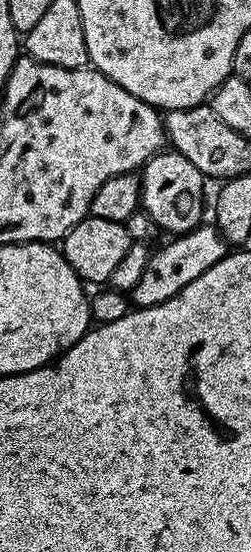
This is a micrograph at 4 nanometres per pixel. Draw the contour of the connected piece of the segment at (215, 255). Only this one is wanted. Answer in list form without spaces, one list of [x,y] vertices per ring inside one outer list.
[[[213,224],[196,226],[189,233],[169,241],[173,242],[167,243],[162,250],[154,249],[150,253],[143,268],[143,276],[139,276],[139,284],[135,284],[131,292],[134,307],[158,306],[163,304],[163,300],[171,300],[171,296],[175,296],[184,286],[191,284],[191,280],[199,280],[199,276],[203,276],[207,268],[219,264],[219,260],[227,253],[227,243]]]

